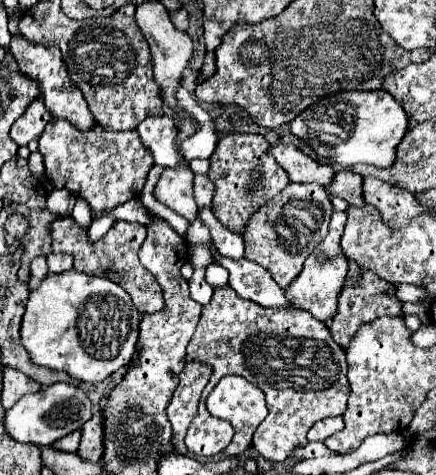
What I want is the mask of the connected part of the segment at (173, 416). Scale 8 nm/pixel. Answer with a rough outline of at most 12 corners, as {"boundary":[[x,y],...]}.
{"boundary":[[188,362],[166,408],[176,452],[196,416],[210,368]]}

